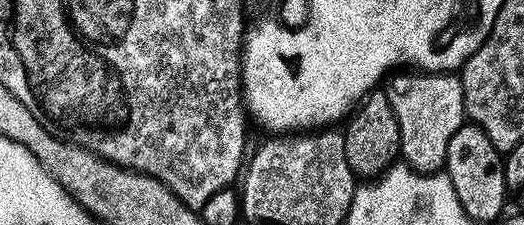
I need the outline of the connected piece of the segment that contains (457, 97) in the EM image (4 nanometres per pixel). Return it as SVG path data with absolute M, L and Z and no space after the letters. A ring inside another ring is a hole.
M393 72L388 75L388 82L384 92L391 100L391 108L395 108L395 120L399 120L400 157L404 165L421 174L440 171L451 136L467 122L460 77L453 72Z

